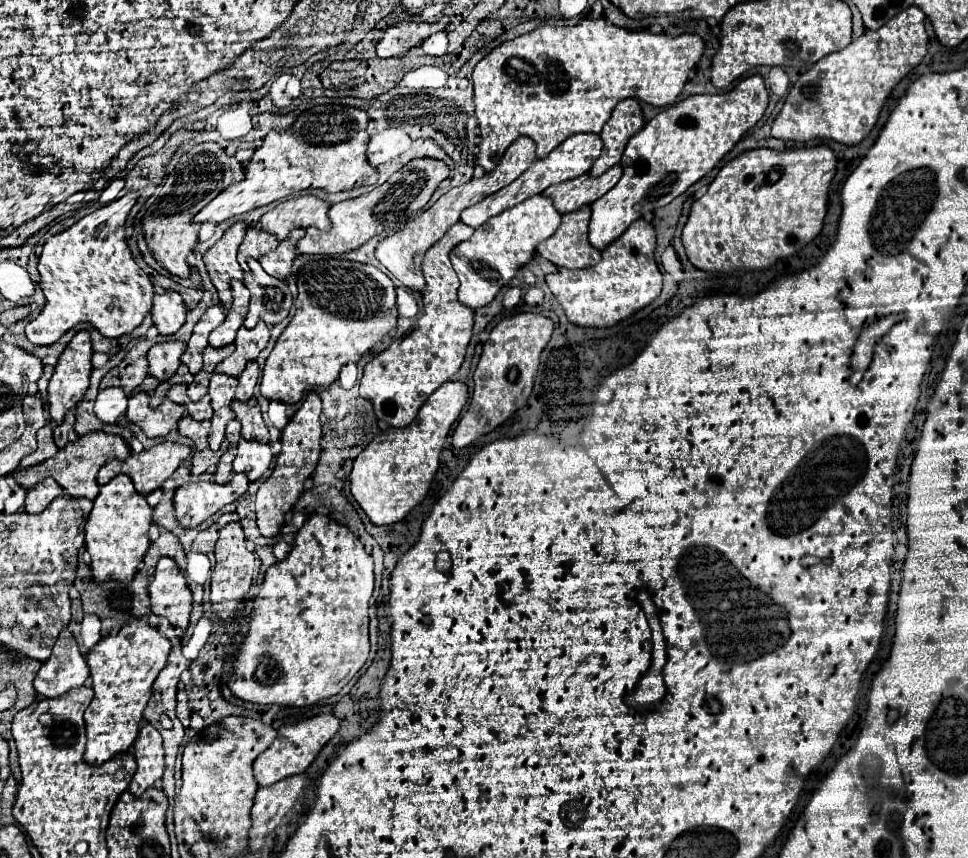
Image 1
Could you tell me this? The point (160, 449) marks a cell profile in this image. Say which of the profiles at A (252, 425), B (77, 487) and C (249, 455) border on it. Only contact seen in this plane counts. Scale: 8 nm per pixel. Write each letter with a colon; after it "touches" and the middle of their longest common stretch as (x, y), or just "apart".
A: apart
B: touches (105, 464)
C: apart

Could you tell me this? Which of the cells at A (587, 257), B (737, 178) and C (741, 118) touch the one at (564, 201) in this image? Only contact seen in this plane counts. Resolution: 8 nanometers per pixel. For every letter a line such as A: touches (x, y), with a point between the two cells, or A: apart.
A: touches (576, 209)
B: apart
C: touches (612, 187)

